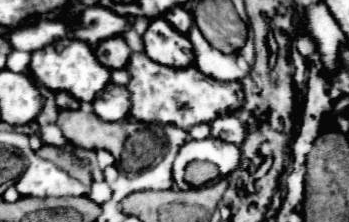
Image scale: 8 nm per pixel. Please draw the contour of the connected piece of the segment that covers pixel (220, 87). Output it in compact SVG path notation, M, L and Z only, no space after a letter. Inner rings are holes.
M137 52L131 54L127 72L131 76L127 84L127 90L131 92L129 114L139 122L175 124L189 130L195 124L215 120L215 116L229 116L243 106L243 88L237 82L213 80L205 76L195 64L187 68L169 68L163 64L153 64L149 56Z

